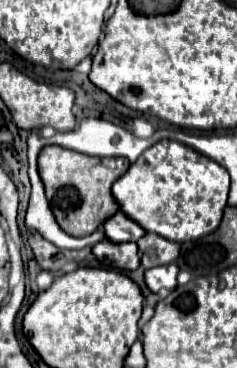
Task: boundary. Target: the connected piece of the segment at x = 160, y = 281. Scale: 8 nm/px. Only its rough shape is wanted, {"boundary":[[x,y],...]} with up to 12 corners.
{"boundary":[[175,263],[145,271],[145,283],[153,293],[171,291],[177,285]]}

